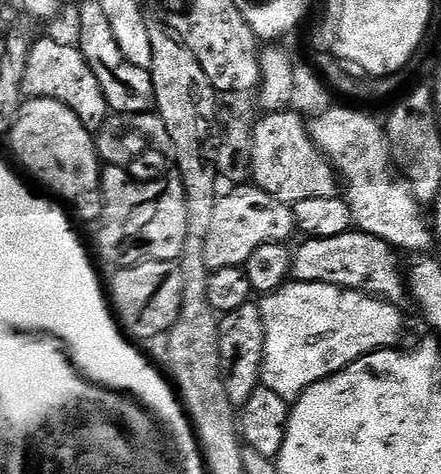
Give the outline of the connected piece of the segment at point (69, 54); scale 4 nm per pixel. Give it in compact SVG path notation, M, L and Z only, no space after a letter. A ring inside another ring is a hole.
M38 39L30 43L28 61L22 75L20 91L26 99L51 99L60 101L92 133L101 132L105 128L111 109L104 101L104 89L100 89L100 81L96 81L96 73L88 69L88 61L78 52L77 46L61 43L58 39Z

